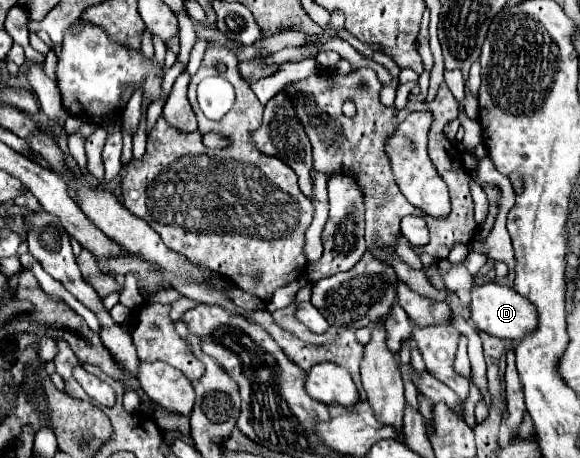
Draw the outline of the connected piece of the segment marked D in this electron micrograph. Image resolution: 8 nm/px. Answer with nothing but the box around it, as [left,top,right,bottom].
[471,283,537,341]

